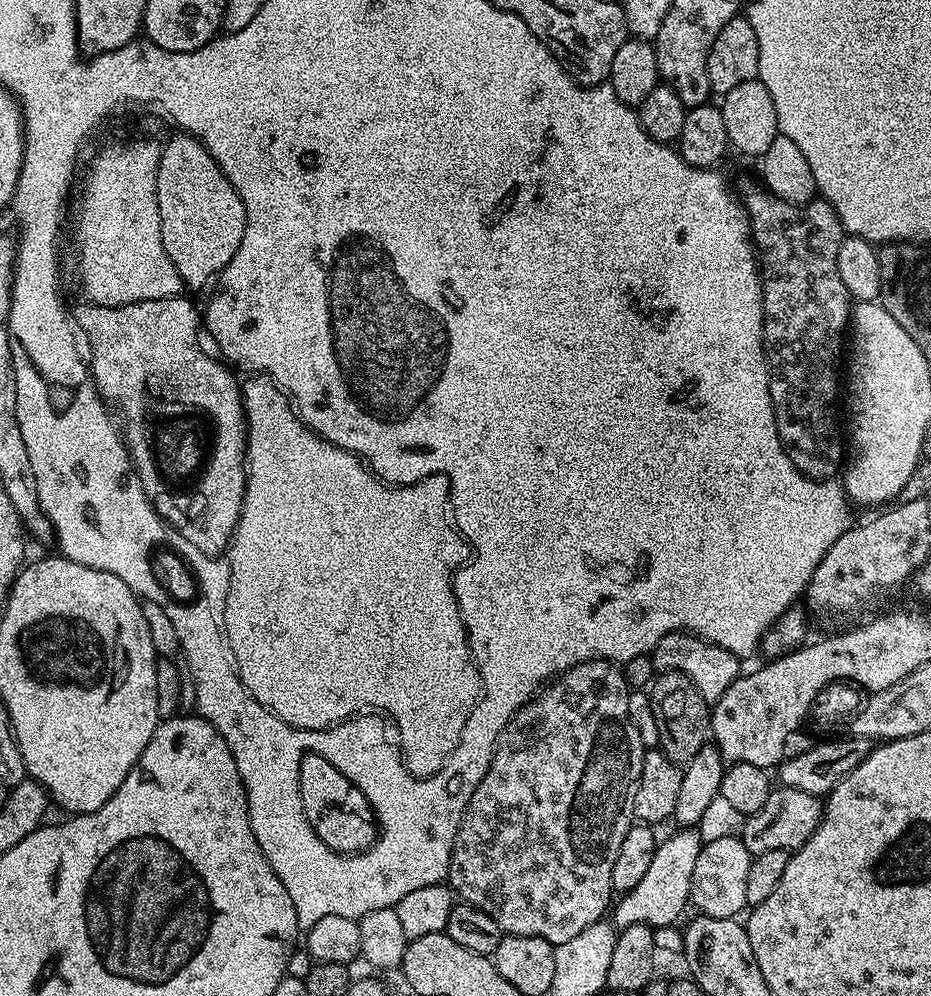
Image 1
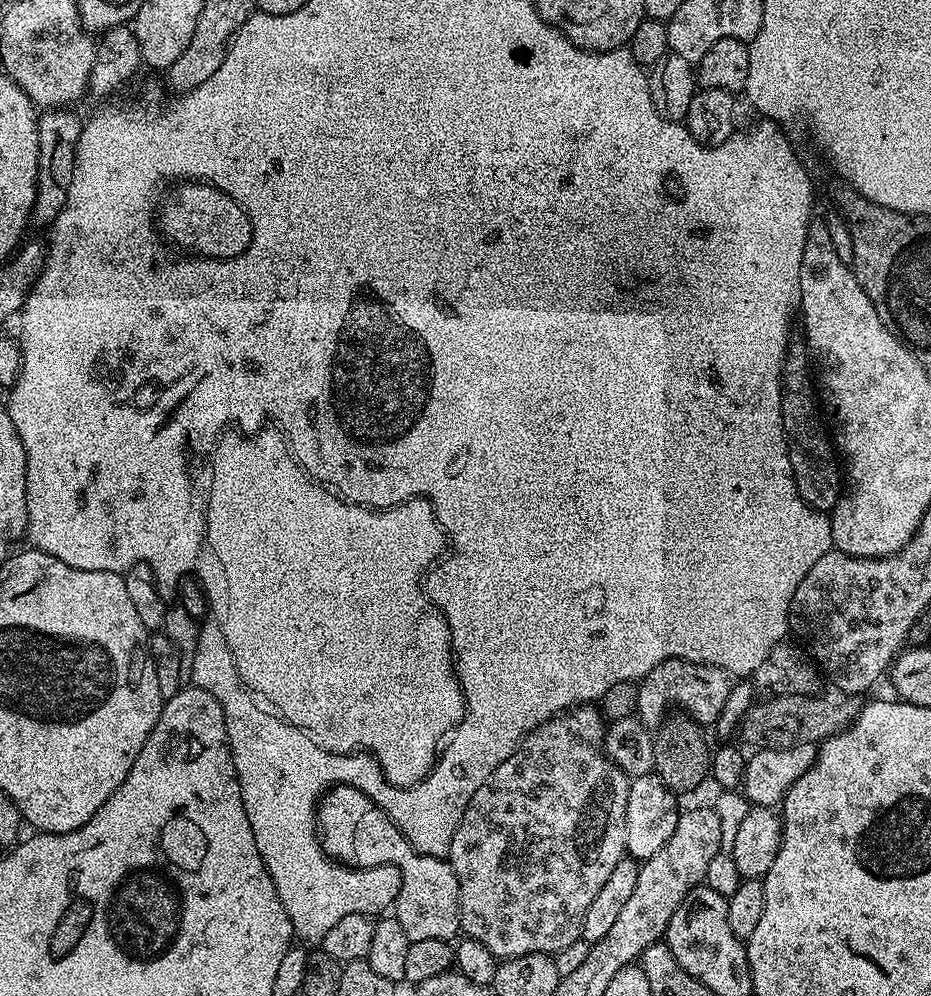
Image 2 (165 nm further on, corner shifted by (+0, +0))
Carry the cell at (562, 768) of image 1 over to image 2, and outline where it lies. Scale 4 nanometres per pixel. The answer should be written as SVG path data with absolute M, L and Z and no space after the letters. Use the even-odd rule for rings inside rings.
M591 703L570 708L567 712L560 712L554 718L542 722L542 726L538 726L525 736L514 750L514 754L510 754L510 758L506 758L506 762L502 762L498 770L494 770L494 774L490 774L490 778L486 778L486 782L478 786L474 798L470 798L462 814L462 822L458 822L458 830L452 839L447 859L460 887L460 926L467 939L477 940L497 958L535 952L555 954L573 944L575 940L581 939L582 922L586 918L586 910L590 910L590 902L594 902L598 890L602 890L602 885L606 878L610 878L614 866L618 866L618 862L625 859L626 798L630 777L622 769L617 768L604 753L605 731L606 721L600 709Z

